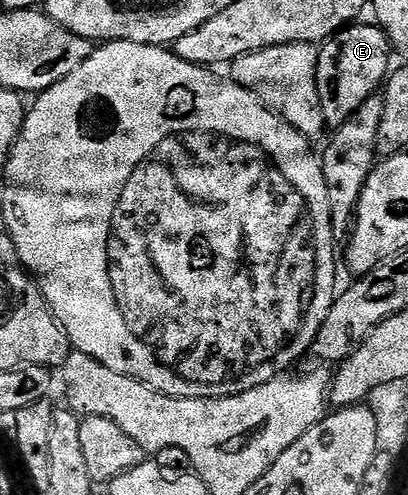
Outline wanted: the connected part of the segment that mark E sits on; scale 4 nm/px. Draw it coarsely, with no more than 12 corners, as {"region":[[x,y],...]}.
{"region":[[379,25],[341,29],[319,49],[324,123],[341,128],[379,91],[392,47]]}

